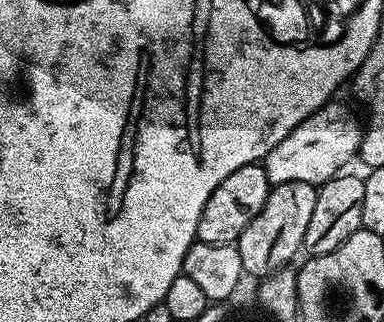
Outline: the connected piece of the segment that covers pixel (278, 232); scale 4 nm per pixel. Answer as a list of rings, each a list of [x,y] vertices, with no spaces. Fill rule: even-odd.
[[[288,182],[270,189],[263,208],[259,208],[259,216],[243,228],[235,243],[239,252],[239,260],[243,260],[243,268],[248,277],[260,280],[279,270],[286,269],[289,261],[298,253],[302,253],[305,244],[307,223],[311,221],[311,211],[315,209],[317,187],[302,182]]]

